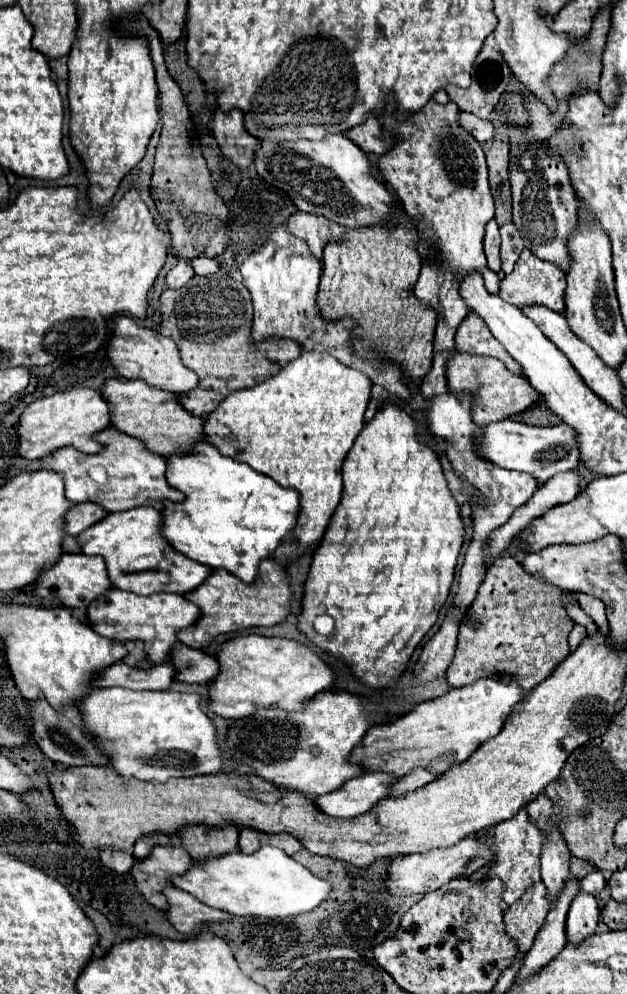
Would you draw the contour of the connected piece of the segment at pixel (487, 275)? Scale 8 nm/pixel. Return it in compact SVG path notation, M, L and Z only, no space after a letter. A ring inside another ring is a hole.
M483 267L483 269L481 269L481 275L483 275L483 279L485 279L485 289L487 289L489 293L497 293L497 291L499 291L499 277L497 277L497 273L491 271L489 267Z

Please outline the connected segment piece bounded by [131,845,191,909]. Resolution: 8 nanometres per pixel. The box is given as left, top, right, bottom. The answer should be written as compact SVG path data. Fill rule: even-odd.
M181 845L153 847L145 859L137 859L131 867L131 877L139 893L157 909L167 909L163 889L171 875L183 875L191 867L191 857Z

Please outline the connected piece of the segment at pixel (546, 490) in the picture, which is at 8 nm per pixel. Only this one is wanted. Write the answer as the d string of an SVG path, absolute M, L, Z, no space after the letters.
M579 465L577 469L571 469L571 471L565 471L565 473L557 473L545 485L541 485L533 493L533 497L527 501L527 505L517 509L513 513L513 517L503 527L499 527L493 533L491 545L487 547L487 563L491 563L495 557L499 557L509 547L513 537L519 531L523 531L535 517L543 515L553 505L571 501L579 493L579 481L581 481L579 475L581 473L583 473L583 467Z

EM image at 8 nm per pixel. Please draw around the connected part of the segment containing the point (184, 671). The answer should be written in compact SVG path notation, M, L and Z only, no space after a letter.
M187 645L171 651L171 665L175 665L175 679L183 683L211 683L219 673L215 657Z

